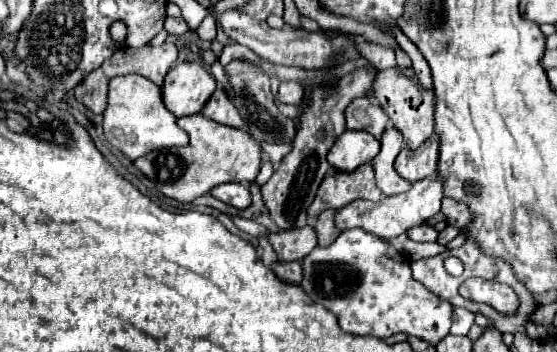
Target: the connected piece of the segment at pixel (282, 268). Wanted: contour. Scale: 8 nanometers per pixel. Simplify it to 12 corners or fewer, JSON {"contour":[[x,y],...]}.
{"contour":[[279,261],[275,269],[279,279],[301,283],[299,261]]}

